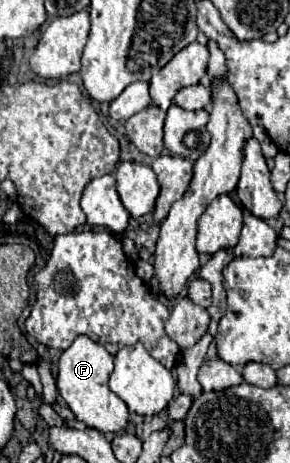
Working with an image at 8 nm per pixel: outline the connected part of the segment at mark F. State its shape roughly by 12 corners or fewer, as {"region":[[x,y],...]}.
{"region":[[77,336],[57,390],[79,422],[123,432],[127,404],[109,390],[113,356]]}

